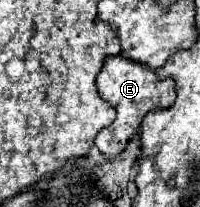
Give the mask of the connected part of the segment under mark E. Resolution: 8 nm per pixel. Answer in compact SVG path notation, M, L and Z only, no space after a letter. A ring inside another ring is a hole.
M122 56L116 58L106 58L102 72L96 78L96 86L100 96L116 110L116 120L112 122L112 126L104 128L98 136L96 136L96 146L98 150L106 156L106 158L116 158L120 156L128 142L134 138L134 134L140 130L140 124L144 120L144 116L156 108L168 108L174 104L176 96L174 96L174 82L170 78L166 80L158 80L156 72L148 70L146 66L126 60Z

